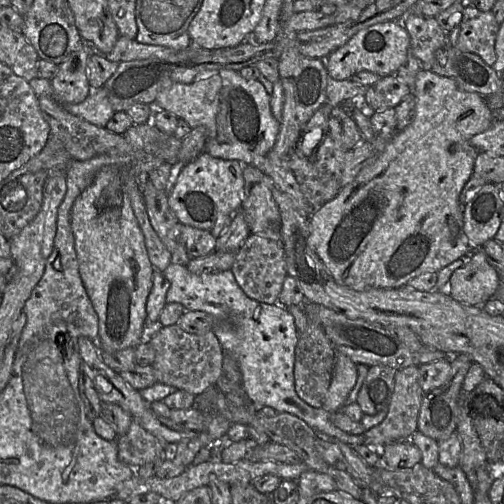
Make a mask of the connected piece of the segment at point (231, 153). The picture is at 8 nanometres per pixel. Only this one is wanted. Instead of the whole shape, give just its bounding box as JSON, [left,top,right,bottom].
[153,70,281,166]

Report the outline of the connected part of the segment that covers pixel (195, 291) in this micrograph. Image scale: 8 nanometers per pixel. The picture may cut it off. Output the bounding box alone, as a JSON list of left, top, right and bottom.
[163,262,364,447]

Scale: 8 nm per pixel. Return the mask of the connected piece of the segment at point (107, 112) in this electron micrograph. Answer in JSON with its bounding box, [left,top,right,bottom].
[63,87,115,128]

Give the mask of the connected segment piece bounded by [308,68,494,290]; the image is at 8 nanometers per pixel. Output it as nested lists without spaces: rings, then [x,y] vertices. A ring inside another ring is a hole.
[[[421,69],[415,80],[413,93],[416,99],[415,115],[411,123],[402,131],[396,132],[385,145],[376,160],[361,169],[355,178],[341,188],[338,194],[326,202],[319,210],[310,216],[309,247],[319,256],[334,280],[343,286],[355,290],[367,288],[395,289],[404,286],[409,280],[426,272],[437,272],[456,259],[462,259],[472,253],[468,246],[467,237],[463,231],[463,205],[460,202],[460,193],[473,174],[477,149],[474,148],[470,139],[487,129],[493,124],[493,112],[486,104],[483,96],[475,92],[467,92],[460,88],[457,83],[447,77],[438,75],[431,70]]]

